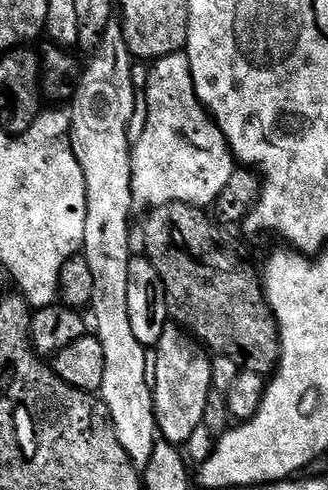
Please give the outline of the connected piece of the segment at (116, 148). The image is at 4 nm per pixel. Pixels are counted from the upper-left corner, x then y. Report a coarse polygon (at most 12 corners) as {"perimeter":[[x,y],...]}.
{"perimeter":[[111,20],[70,112],[100,401],[145,468],[152,366],[128,320],[136,73]]}

